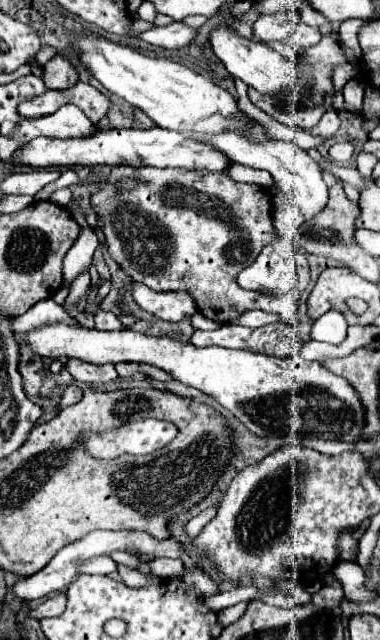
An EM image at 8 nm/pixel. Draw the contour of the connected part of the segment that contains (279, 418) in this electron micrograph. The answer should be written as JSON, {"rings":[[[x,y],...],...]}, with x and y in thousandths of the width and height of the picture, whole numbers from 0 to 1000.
{"rings":[[[116,506],[100,513],[84,513],[68,519],[68,534],[84,550],[95,550],[111,559],[205,559],[242,569],[311,569],[311,566],[384,566],[405,569],[426,578],[437,578],[447,588],[474,594],[489,603],[505,603],[516,609],[542,613],[558,619],[579,634],[605,641],[658,675],[679,681],[826,681],[826,684],[858,684],[858,688],[900,688],[900,691],[947,691],[958,688],[953,669],[958,669],[958,634],[947,634],[947,619],[937,619],[937,609],[895,588],[874,584],[837,566],[811,566],[789,556],[758,556],[758,559],[721,559],[700,553],[674,553],[658,547],[600,547],[574,541],[521,544],[511,538],[484,538],[453,528],[400,528],[374,519],[353,516],[316,516],[316,519],[263,519],[263,516],[232,516],[211,506]]]}

